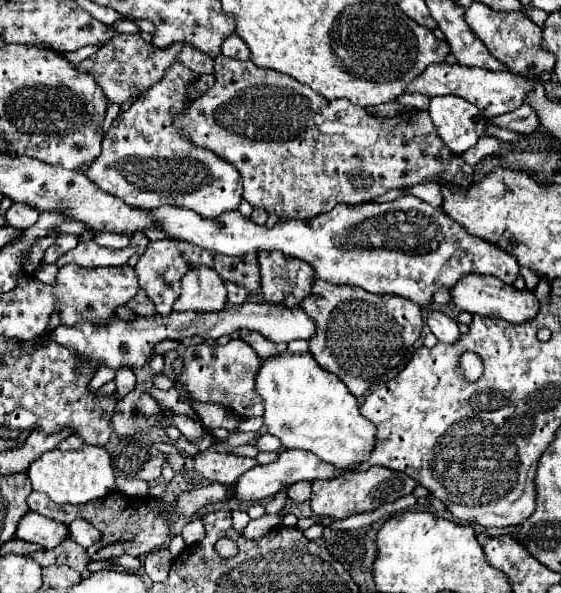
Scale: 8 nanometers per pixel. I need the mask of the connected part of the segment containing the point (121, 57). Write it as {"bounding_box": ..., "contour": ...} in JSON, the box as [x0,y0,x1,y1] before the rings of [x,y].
{"bounding_box":[74,33,214,105],"contour":[[[120,33],[120,35],[112,37],[110,41],[106,41],[106,45],[102,45],[98,49],[98,53],[76,63],[74,67],[78,69],[78,73],[92,75],[94,81],[102,87],[104,95],[112,103],[122,105],[122,103],[130,101],[132,97],[146,93],[152,85],[156,85],[174,63],[186,65],[196,75],[214,73],[214,61],[210,57],[206,57],[204,53],[200,53],[198,49],[194,49],[190,45],[170,45],[166,49],[158,49],[152,43],[146,43],[140,37],[140,33],[132,33],[132,35]]]}

